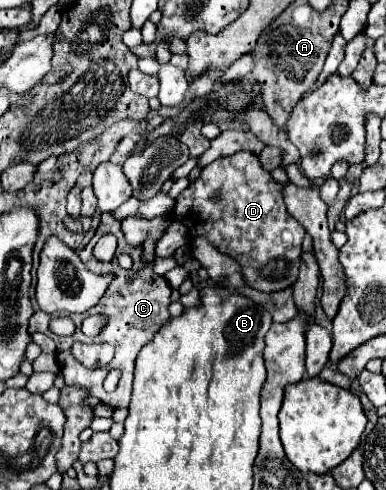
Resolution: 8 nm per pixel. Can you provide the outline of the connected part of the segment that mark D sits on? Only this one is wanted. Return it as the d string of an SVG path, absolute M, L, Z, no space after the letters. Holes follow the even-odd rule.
M239 151L203 167L199 179L177 197L173 219L187 225L191 237L203 235L221 253L235 257L243 265L247 285L253 289L281 291L299 277L305 229L289 215L281 197L281 183L273 181L251 151ZM215 193L219 193L219 201L211 203L209 199Z

